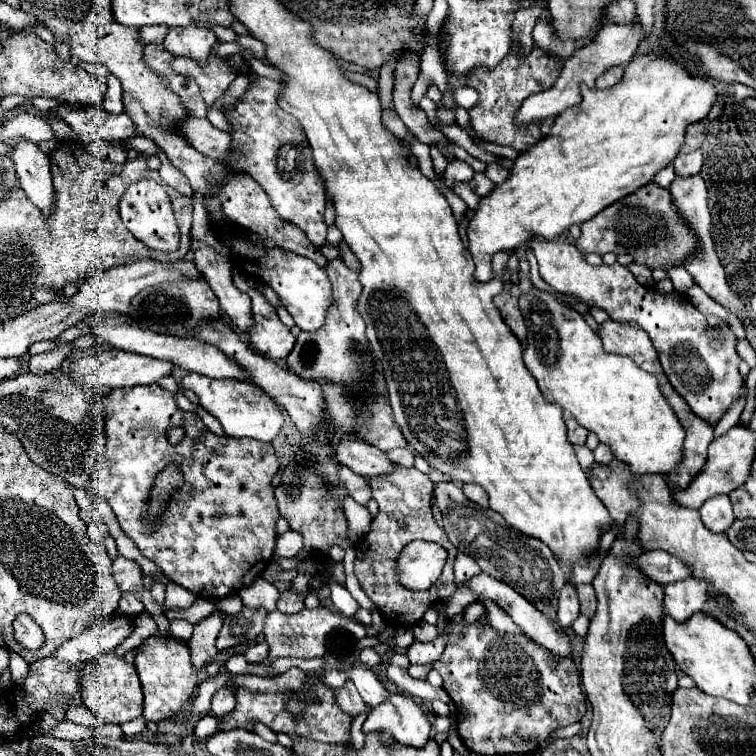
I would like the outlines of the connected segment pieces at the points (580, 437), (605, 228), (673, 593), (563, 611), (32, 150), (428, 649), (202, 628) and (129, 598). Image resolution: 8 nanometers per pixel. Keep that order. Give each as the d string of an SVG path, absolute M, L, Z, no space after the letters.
M564 411L564 421L566 421L566 427L568 427L568 439L574 443L574 445L584 445L586 443L586 435L588 435L588 429L584 429L582 425L578 425L578 421L572 417L572 413Z
M654 181L640 187L636 193L628 195L624 201L620 199L610 207L602 209L594 219L590 219L590 223L580 225L580 229L582 235L576 241L576 247L584 255L586 253L598 253L598 255L630 253L634 257L634 263L646 265L650 269L658 269L658 267L670 269L682 265L682 261L688 259L690 255L700 253L700 241L696 233L688 227L684 217L678 213L670 191L660 187Z
M694 577L664 585L664 611L678 621L686 621L694 611L704 607L708 599L706 587L706 581Z
M566 581L562 591L560 591L560 599L558 599L558 623L562 629L568 629L572 625L572 621L576 621L580 615L580 605L578 605L578 593L576 593L576 585Z
M22 139L14 145L12 161L18 173L18 183L28 199L32 199L44 217L50 217L56 211L56 195L48 155L44 155L36 143Z
M450 615L448 621L446 621L446 627L444 631L434 639L434 641L428 641L428 643L420 643L414 639L414 643L406 649L406 657L410 659L410 663L434 663L434 659L438 659L446 647L446 641L450 637L450 629L452 629L452 621L456 619L456 615Z
M212 613L210 617L204 617L202 621L198 621L194 625L194 633L188 639L188 649L190 649L190 657L192 657L192 665L194 671L200 671L204 665L212 663L216 657L216 635L222 627L222 615Z
M122 593L118 611L124 615L140 615L144 611L144 603L134 593Z

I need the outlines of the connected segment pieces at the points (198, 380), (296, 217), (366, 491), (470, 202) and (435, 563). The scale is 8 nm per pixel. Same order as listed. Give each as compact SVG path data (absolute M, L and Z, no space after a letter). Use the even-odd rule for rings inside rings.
M186 373L182 379L182 389L190 389L198 395L200 405L222 423L224 433L228 437L238 437L238 439L240 437L252 437L256 441L268 443L278 435L278 431L284 423L282 407L278 403L274 403L274 399L268 397L252 381L210 379L210 377L200 375L200 373Z
M256 77L254 87L250 87L250 95L246 95L246 99L242 99L242 103L238 103L238 107L234 107L230 115L226 115L226 119L234 127L234 159L230 159L228 165L234 171L252 175L252 179L256 179L270 195L270 201L274 203L282 219L296 223L308 235L308 239L312 239L314 245L324 245L324 181L314 165L314 159L302 159L302 143L306 141L306 135L302 131L302 125L294 117L284 113L278 105L278 91L278 81Z
M338 465L338 485L332 485L332 489L344 489L354 501L360 505L366 505L370 499L370 485L364 477L350 471L346 465Z
M456 181L454 187L452 187L452 191L454 191L470 209L474 209L474 207L478 205L478 199L480 199L480 197L472 191L470 183L466 183L466 181Z
M412 541L396 559L396 579L412 591L430 589L438 581L446 557L446 549L436 543Z

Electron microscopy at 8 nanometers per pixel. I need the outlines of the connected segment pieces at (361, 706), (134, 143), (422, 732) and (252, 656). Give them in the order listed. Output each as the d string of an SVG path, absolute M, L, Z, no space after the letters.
M346 681L340 689L334 689L334 701L350 717L358 717L360 713L364 713L368 709L368 705L360 697L360 693L352 681Z
M138 135L138 137L134 137L134 139L128 139L128 141L120 141L120 145L122 145L126 151L130 151L130 149L136 149L136 151L140 151L140 153L156 153L156 151L158 151L158 147L154 145L154 141L146 139L146 137L142 137L142 135Z
M390 693L384 703L370 711L362 729L364 733L372 729L386 729L402 745L424 747L430 739L432 725L422 705L410 695Z
M256 643L256 645L252 645L246 653L244 653L244 657L246 657L246 661L262 661L264 659L264 655L268 653L268 647L264 645L264 643Z

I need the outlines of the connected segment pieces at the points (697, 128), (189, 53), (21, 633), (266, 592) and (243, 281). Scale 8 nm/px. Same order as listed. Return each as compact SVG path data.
M692 123L686 127L686 141L684 145L680 147L680 153L686 153L686 151L694 151L694 147L700 147L702 141L704 141L704 133L706 133L706 127L702 123Z
M168 27L168 35L164 39L166 51L174 57L190 57L190 59L206 59L210 47L214 45L216 35L210 29L198 27Z
M18 615L14 619L14 639L30 651L44 647L44 633L28 615Z
M258 577L252 585L241 589L239 595L245 607L264 607L266 611L274 611L276 601L280 599L280 589L274 583L268 583Z
M232 269L234 284L248 293L252 300L252 315L254 315L254 327L250 329L248 337L254 347L254 351L268 355L270 359L286 359L286 355L294 347L294 335L290 329L280 321L274 307L270 307L270 301L258 289L251 289L247 285L247 275L243 272Z

